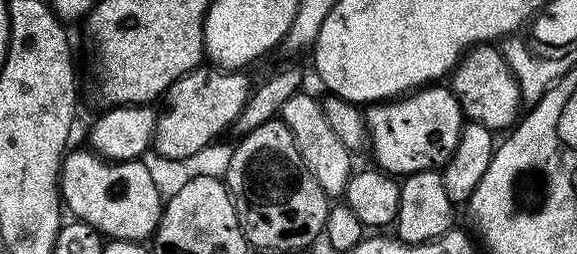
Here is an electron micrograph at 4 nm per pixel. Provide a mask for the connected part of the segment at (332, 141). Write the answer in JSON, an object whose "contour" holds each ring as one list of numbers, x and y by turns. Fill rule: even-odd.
{"contour":[[299,90,284,102,280,119,292,130,292,134,296,138,296,146,300,150,312,178,316,178,316,182,320,182,320,190,324,190,331,198,345,197,346,187,356,165,350,161,352,152,346,148,344,142,336,136,332,126,326,121,322,111,322,100,319,97,309,96,305,90]]}

